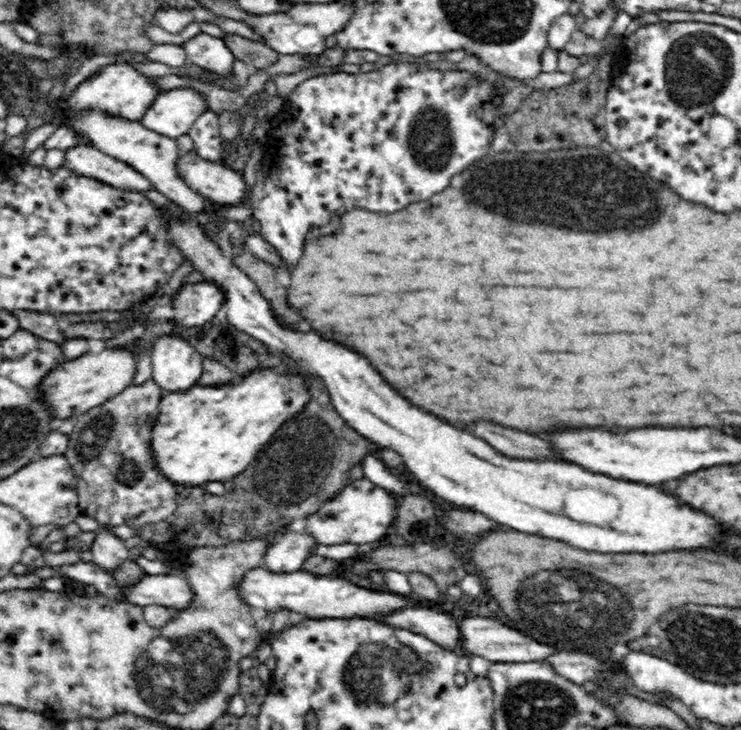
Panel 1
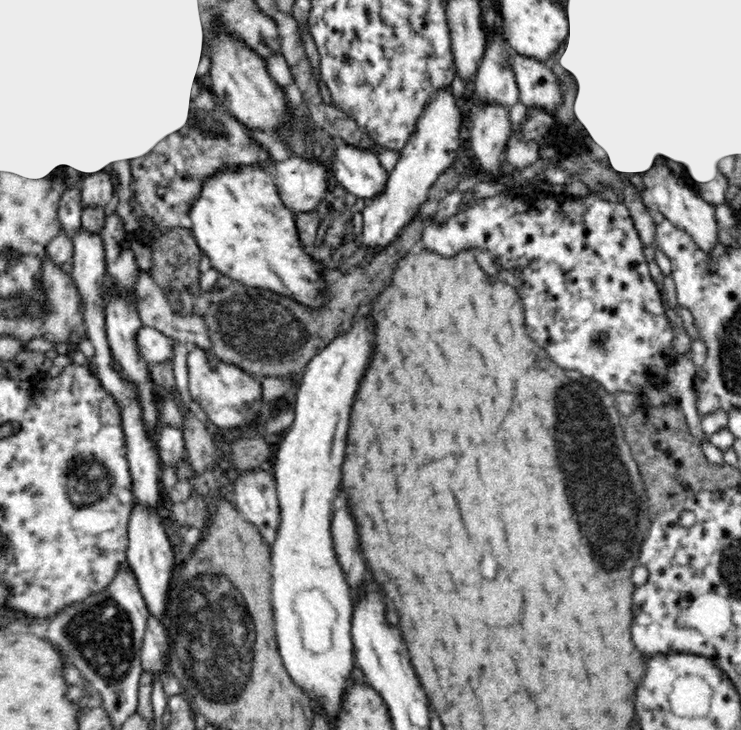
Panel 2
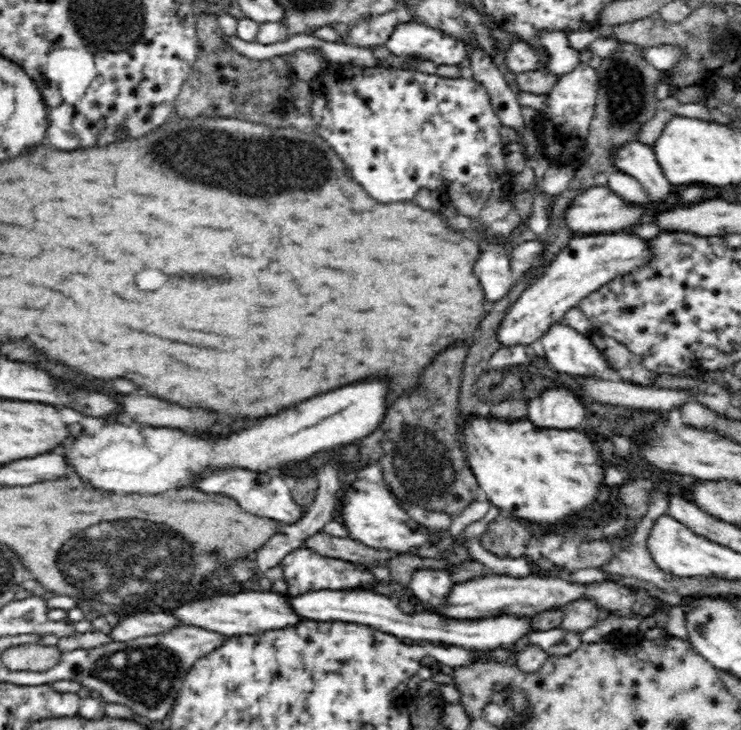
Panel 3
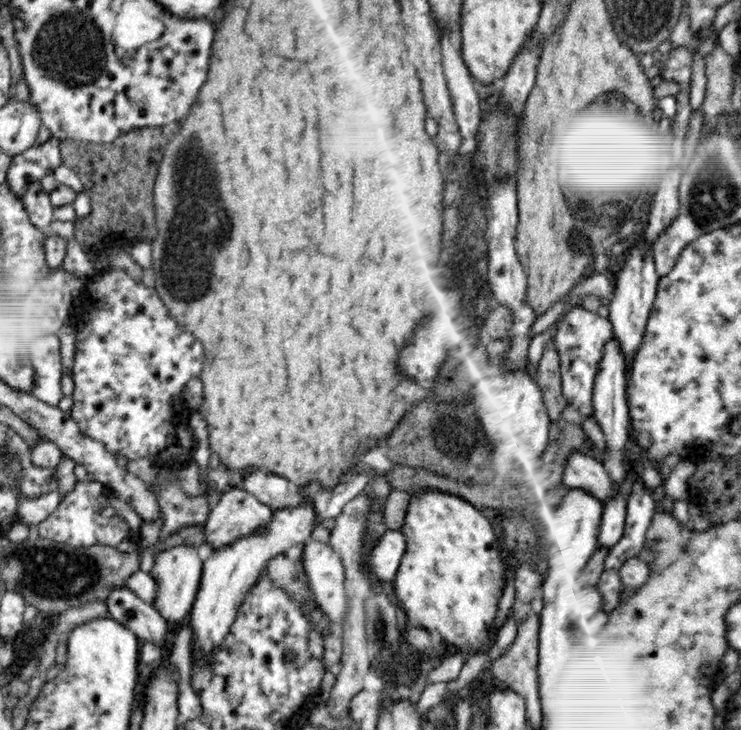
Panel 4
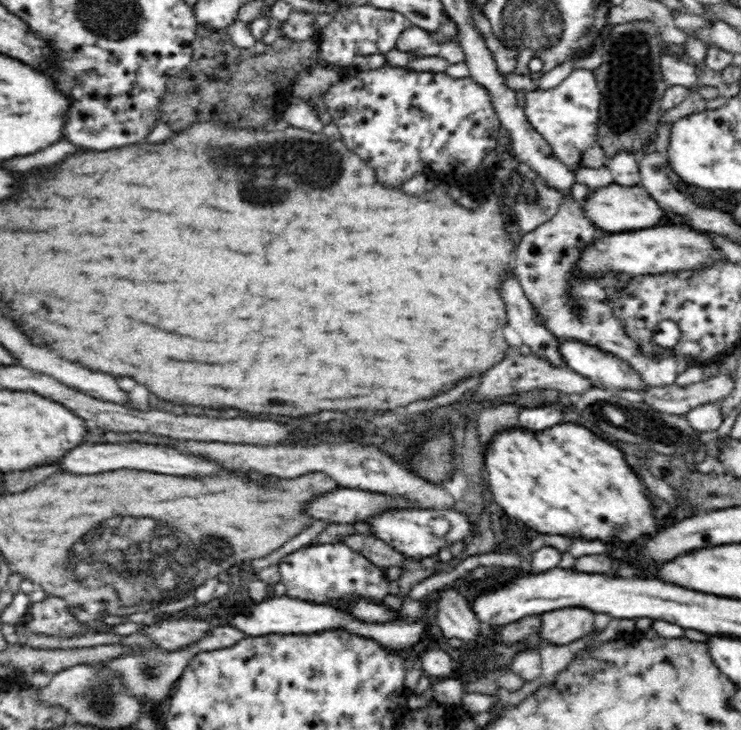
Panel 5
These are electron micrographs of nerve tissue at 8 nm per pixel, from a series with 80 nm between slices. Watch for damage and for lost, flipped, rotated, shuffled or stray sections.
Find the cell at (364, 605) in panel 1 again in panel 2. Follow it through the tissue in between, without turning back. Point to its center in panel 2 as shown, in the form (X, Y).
(122, 323)

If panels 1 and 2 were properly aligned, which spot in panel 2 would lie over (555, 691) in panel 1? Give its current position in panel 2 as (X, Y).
(127, 649)

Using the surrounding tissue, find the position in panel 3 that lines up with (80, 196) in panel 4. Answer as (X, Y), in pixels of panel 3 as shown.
(251, 46)

